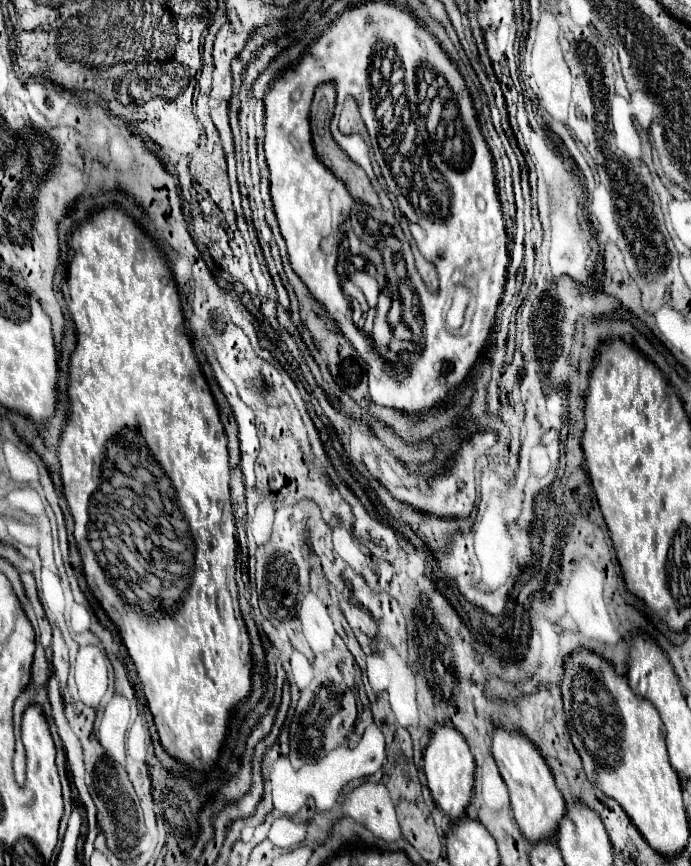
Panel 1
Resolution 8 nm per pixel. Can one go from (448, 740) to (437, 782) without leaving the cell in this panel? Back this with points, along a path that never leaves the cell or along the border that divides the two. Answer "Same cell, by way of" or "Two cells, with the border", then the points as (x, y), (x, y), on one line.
Same cell, by way of (440, 770)

